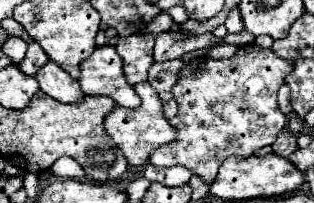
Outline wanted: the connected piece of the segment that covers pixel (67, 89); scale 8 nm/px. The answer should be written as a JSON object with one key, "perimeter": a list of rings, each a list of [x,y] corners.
{"perimeter":[[[47,62],[43,70],[35,74],[35,80],[39,82],[41,92],[47,96],[63,102],[63,104],[79,104],[83,102],[85,94],[75,78],[71,78],[59,64]]]}

